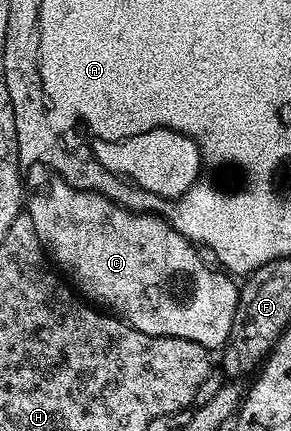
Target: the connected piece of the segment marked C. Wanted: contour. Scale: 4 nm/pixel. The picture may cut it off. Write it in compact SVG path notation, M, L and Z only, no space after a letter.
M44 164L27 165L22 183L26 189L26 211L30 218L34 218L34 231L45 253L75 285L85 301L120 317L130 326L142 330L142 334L186 338L209 350L223 349L234 322L240 290L229 273L217 270L207 259L204 261L199 256L201 253L197 245L181 233L164 228L160 220L148 220L148 216L128 216L128 212L121 212L121 204L106 199L103 194L75 188Z

